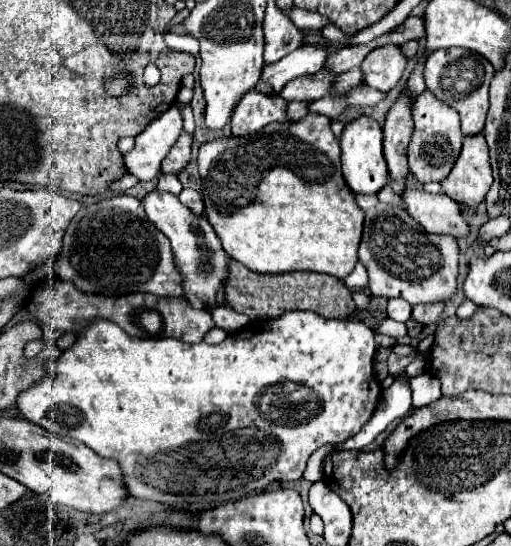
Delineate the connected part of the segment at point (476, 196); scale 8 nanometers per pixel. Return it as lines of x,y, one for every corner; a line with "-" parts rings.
482,135
464,139
458,161
454,163
448,179
444,179
442,189
456,203
476,209
492,187
492,171
488,161
488,147

